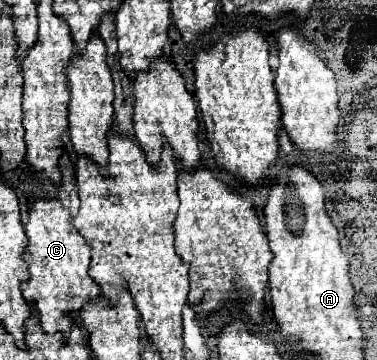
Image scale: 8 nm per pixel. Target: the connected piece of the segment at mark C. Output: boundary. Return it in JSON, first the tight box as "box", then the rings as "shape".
{"box":[22,152,100,338],"shape":[[[68,152],[62,156],[62,176],[62,186],[58,188],[56,198],[36,200],[26,212],[28,222],[24,230],[28,236],[28,248],[24,252],[24,260],[32,276],[28,282],[22,284],[22,296],[38,312],[40,326],[46,334],[62,332],[62,336],[68,338],[76,312],[80,312],[86,302],[100,298],[100,286],[88,274],[90,246],[72,226],[72,218],[78,214],[80,208],[80,200],[74,164]]]}

